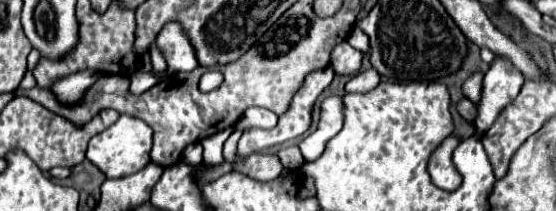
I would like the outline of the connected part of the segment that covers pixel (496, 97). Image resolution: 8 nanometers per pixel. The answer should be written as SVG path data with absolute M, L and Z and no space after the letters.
M507 57L493 59L489 71L485 73L479 115L475 119L475 127L479 133L485 133L493 125L499 111L509 105L519 93L523 81L523 73L519 73L519 69L515 69L515 65L507 61Z

